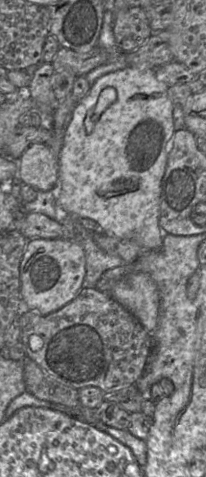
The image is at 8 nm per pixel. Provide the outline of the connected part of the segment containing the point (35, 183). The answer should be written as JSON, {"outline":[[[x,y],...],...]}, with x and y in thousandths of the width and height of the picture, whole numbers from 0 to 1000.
{"outline":[[[150,302],[83,338],[83,375],[189,400],[248,400],[286,371],[286,335],[248,310]]]}

